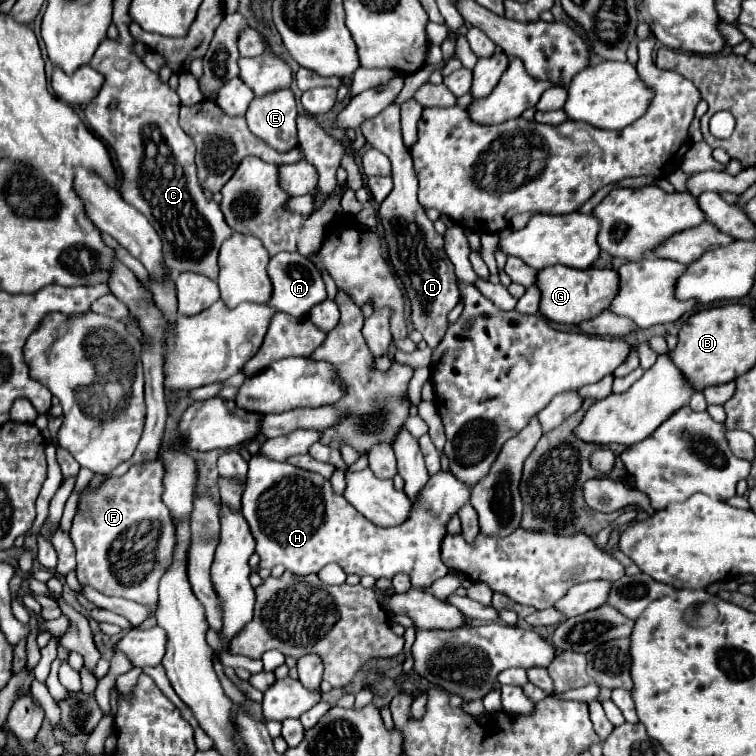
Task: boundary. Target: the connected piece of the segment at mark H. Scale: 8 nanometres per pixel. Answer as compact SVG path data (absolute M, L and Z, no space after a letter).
M254 455L248 461L242 515L248 519L256 539L260 567L272 569L274 565L284 565L298 575L310 575L318 573L328 563L338 563L346 575L392 579L396 573L406 573L412 587L430 587L448 573L448 567L440 559L440 541L446 535L446 521L458 513L468 499L468 485L456 479L452 471L436 473L422 491L420 503L414 505L412 517L402 525L384 529L360 517L344 497L334 495L330 481L322 475Z

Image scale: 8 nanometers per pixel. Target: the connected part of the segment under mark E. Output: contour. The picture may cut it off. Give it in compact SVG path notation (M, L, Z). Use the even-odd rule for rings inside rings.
M276 89L264 97L254 97L246 111L250 131L276 151L288 151L298 145L296 137L296 101L290 89Z

